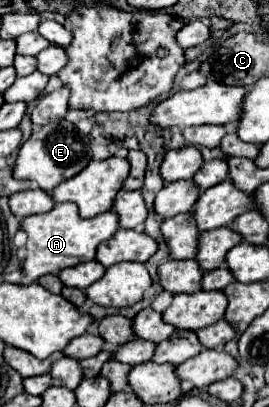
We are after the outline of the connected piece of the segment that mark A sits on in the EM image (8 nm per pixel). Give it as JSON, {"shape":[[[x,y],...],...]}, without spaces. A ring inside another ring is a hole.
{"shape":[[[57,203],[53,211],[43,215],[31,215],[25,217],[21,223],[21,229],[27,231],[27,257],[23,263],[23,283],[33,283],[41,275],[47,273],[59,273],[61,269],[73,267],[83,261],[93,261],[97,255],[97,247],[111,239],[119,231],[119,219],[113,215],[113,211],[95,215],[93,219],[83,219],[79,215],[79,209],[75,203]]]}

